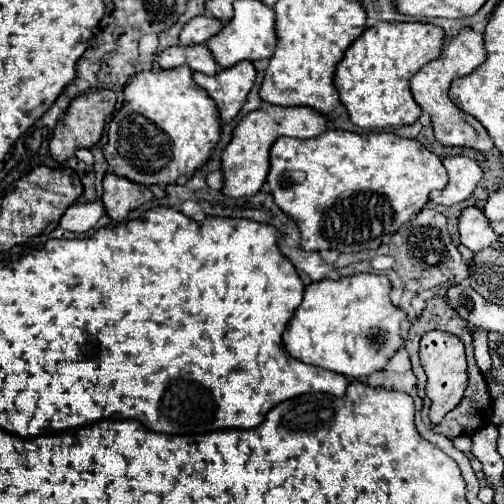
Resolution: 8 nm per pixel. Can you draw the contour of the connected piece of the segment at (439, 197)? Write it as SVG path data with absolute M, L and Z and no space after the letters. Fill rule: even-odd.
M449 156L443 158L443 166L449 172L449 184L445 190L431 192L431 202L453 206L473 196L477 184L483 178L481 166L467 156Z

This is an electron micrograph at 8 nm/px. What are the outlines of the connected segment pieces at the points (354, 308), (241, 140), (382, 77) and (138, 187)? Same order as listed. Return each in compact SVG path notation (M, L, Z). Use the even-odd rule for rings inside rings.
M353 274L339 280L319 280L305 288L305 298L295 310L285 334L285 350L307 364L315 364L347 378L363 378L379 372L387 366L389 358L403 346L401 324L407 320L407 312L395 306L389 298L391 282L383 274Z
M267 106L255 112L249 112L233 130L233 140L223 150L223 172L227 196L253 196L261 190L269 172L269 150L281 136L293 138L315 138L327 130L327 116L309 108L309 106Z
M383 22L367 28L343 54L335 72L335 86L349 118L359 128L381 130L387 126L413 124L421 116L413 100L409 80L427 62L439 58L445 44L445 30L425 22Z
M107 174L103 178L103 204L107 214L115 220L115 222L123 222L127 220L129 212L139 208L141 204L153 200L153 194L149 190L149 186L143 184L135 184L133 180L127 178L119 178L115 174Z

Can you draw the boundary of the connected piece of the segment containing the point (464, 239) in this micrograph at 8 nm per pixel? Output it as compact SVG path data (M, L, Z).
M475 206L465 208L461 212L459 234L461 234L461 244L467 246L473 254L477 254L477 252L493 246L495 242L499 242L499 234L491 228L485 214Z

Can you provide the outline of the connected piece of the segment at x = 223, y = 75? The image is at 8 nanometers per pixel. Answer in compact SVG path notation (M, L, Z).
M243 60L233 68L221 70L215 76L193 72L193 80L201 88L205 88L207 94L217 102L223 122L229 122L237 116L237 112L247 100L247 94L255 84L255 78L257 78L257 70L249 60Z

